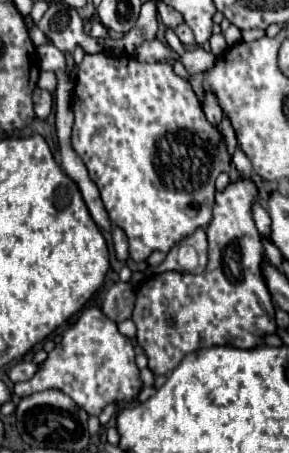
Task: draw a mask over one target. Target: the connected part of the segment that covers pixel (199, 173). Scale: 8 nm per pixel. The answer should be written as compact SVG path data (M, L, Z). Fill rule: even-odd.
M84 54L84 60L80 62L78 78L76 78L76 96L74 96L74 130L72 130L72 148L76 154L84 160L92 182L100 190L100 198L110 214L112 224L120 226L128 240L130 240L130 258L134 262L146 260L154 250L168 252L174 244L178 244L182 238L190 236L198 228L206 228L212 218L212 206L214 206L214 182L218 174L230 172L230 154L226 150L224 136L216 126L212 126L202 110L202 104L198 96L194 94L188 80L174 74L172 64L168 62L138 62L134 56L112 56L112 54Z

